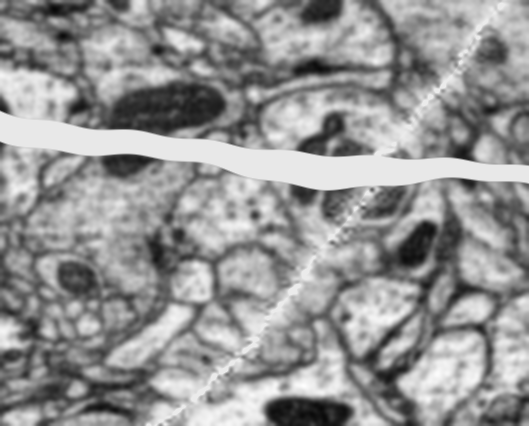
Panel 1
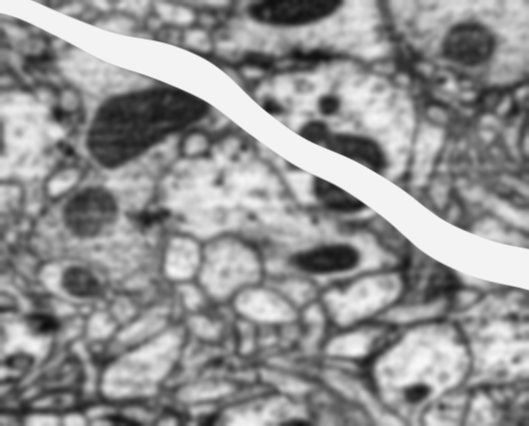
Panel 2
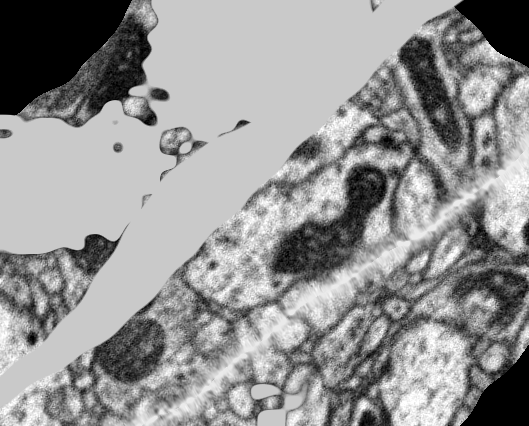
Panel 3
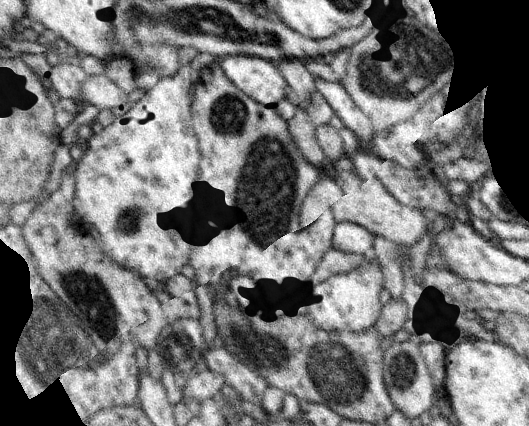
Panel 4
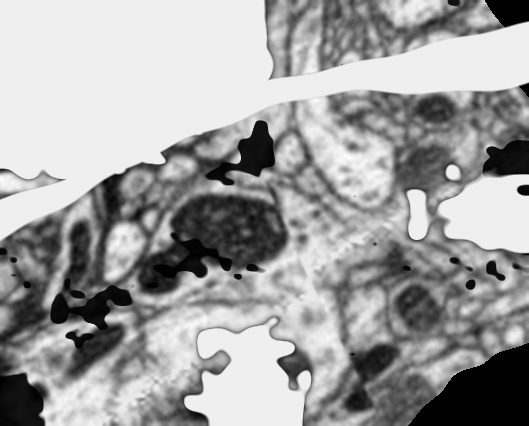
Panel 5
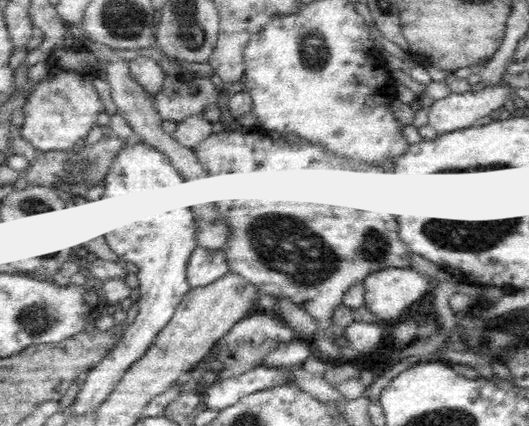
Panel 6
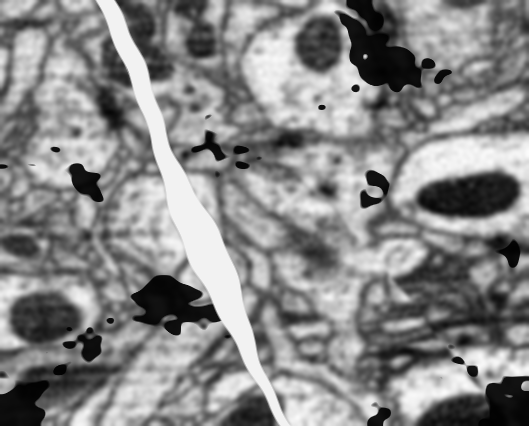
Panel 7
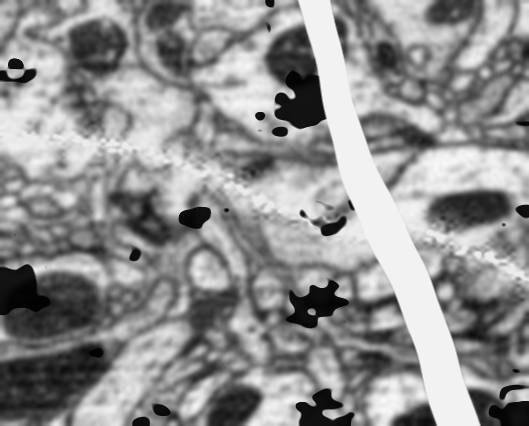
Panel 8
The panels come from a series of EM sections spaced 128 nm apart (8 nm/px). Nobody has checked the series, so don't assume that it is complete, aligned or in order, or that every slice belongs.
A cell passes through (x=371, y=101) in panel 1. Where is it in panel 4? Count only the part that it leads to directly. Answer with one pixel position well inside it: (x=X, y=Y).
(x=133, y=194)

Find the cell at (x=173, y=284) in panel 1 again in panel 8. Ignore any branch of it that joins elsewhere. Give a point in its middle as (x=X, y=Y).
(x=206, y=269)

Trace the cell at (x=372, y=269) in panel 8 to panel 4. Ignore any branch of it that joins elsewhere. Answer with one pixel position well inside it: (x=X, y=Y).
(x=262, y=81)

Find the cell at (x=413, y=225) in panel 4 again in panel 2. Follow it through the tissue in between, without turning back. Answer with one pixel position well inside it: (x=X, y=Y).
(x=227, y=265)

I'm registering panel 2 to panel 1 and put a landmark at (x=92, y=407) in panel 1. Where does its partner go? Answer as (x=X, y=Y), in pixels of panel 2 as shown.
(x=105, y=414)

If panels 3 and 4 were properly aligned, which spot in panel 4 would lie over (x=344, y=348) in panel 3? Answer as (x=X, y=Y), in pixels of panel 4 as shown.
(x=416, y=196)

